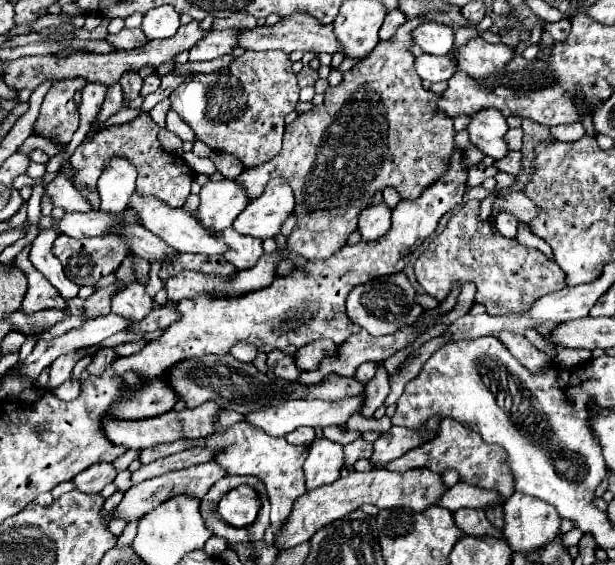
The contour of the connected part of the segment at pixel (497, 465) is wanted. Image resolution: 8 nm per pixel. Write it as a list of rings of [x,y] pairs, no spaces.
[[[444,418],[438,426],[436,438],[406,452],[404,456],[386,464],[384,468],[396,470],[396,472],[404,472],[410,468],[430,468],[432,472],[438,472],[438,474],[442,474],[446,468],[456,468],[460,472],[462,482],[482,486],[482,488],[496,488],[504,498],[508,498],[514,492],[514,484],[512,484],[512,474],[504,462],[506,462],[506,454],[504,450],[500,450],[500,446],[484,444],[480,434],[476,434],[474,430],[462,426],[452,418]]]

